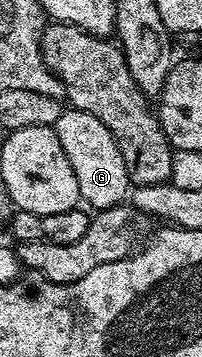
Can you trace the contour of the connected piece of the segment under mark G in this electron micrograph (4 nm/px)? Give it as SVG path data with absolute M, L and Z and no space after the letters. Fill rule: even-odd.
M65 109L52 129L59 137L59 145L63 145L63 153L67 153L67 161L71 161L71 169L75 169L81 203L88 205L94 212L124 204L131 191L129 174L123 153L119 153L119 145L115 137L111 137L107 125L103 125L99 117L91 117L91 113Z

